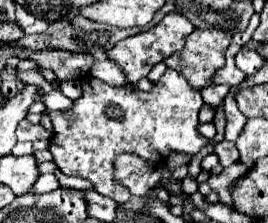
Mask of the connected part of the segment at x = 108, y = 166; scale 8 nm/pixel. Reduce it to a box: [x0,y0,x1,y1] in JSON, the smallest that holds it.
[49,69,211,203]

